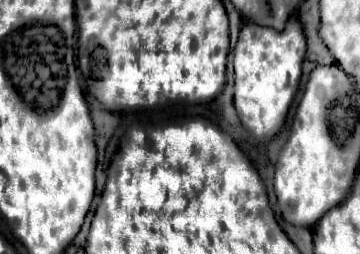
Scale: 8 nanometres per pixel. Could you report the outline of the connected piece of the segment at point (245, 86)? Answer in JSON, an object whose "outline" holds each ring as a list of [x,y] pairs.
{"outline":[[[290,18],[284,32],[260,28],[246,22],[234,48],[234,108],[242,126],[256,138],[272,138],[284,126],[288,108],[302,76],[306,40],[296,18]]]}

